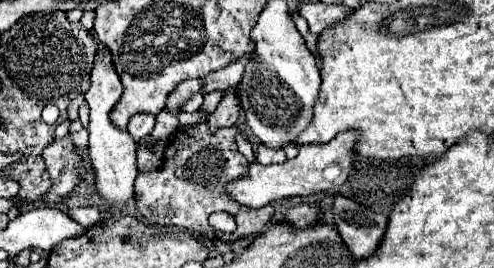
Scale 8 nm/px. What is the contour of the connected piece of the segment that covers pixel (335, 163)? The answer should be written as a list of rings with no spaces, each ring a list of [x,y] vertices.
[[[344,132],[344,134],[338,134],[328,144],[302,146],[300,154],[296,158],[286,160],[282,164],[262,166],[262,164],[254,162],[254,164],[250,164],[248,172],[242,178],[236,178],[226,184],[226,194],[242,206],[262,208],[262,206],[266,206],[274,200],[286,198],[286,196],[310,196],[316,192],[334,190],[336,186],[346,182],[346,178],[352,170],[352,164],[354,164],[352,146],[354,144],[356,144],[356,132]]]

